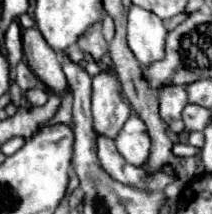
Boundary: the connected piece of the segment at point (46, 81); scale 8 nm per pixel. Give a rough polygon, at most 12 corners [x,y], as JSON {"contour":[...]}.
{"contour":[[37,27],[23,31],[23,53],[37,79],[63,99],[69,85],[57,53]]}

